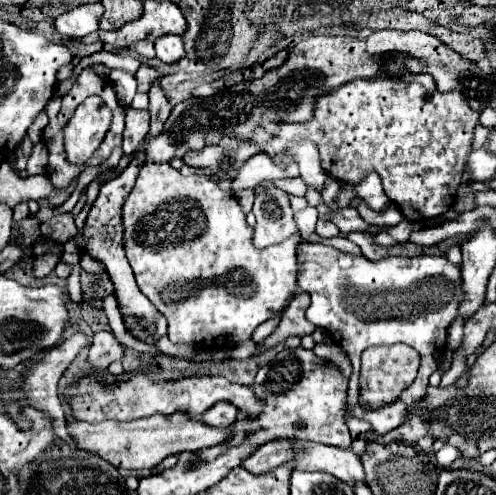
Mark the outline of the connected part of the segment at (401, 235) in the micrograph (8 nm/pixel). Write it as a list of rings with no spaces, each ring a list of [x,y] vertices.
[[[402,219],[398,225],[394,227],[388,227],[386,233],[390,233],[394,239],[398,239],[400,243],[408,243],[408,235],[412,233],[412,225],[408,219]]]

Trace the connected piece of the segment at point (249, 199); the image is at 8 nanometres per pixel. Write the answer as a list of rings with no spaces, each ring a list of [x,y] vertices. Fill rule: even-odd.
[[[244,189],[239,193],[235,194],[235,198],[237,199],[239,205],[245,214],[248,214],[252,211],[253,203],[254,203],[254,193],[252,190]]]

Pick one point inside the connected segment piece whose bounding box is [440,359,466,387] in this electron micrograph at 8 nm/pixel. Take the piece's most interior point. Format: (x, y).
(459, 365)

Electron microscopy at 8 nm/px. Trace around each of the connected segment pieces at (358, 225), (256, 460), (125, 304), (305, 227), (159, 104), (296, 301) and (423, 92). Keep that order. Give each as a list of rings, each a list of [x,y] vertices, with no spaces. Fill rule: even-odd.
[[[344,207],[344,209],[330,209],[330,221],[344,233],[352,231],[372,231],[372,233],[382,233],[382,227],[368,227],[364,219],[360,219],[358,211],[354,207]]]
[[[276,439],[262,445],[254,455],[242,463],[242,467],[254,474],[266,473],[278,465],[292,461],[296,455],[290,439]]]
[[[140,147],[140,151],[136,153],[136,157],[130,161],[130,165],[112,181],[108,181],[106,185],[102,185],[100,189],[100,195],[96,197],[90,213],[88,213],[88,219],[86,219],[86,225],[84,225],[84,237],[78,237],[78,245],[86,245],[86,253],[92,255],[94,259],[102,261],[108,269],[108,275],[114,283],[114,289],[116,289],[116,297],[118,297],[118,303],[120,303],[120,311],[124,315],[124,321],[126,325],[130,327],[130,331],[134,335],[138,335],[144,343],[148,345],[156,345],[156,341],[166,335],[166,319],[164,315],[160,315],[160,311],[156,311],[156,307],[140,293],[136,281],[134,281],[134,273],[128,265],[128,259],[124,257],[124,243],[122,243],[122,237],[124,237],[124,225],[122,225],[122,205],[126,201],[126,197],[130,195],[134,183],[136,183],[136,177],[142,169],[142,165],[146,163],[146,153],[144,153],[144,147]],[[138,317],[144,317],[146,323],[150,325],[150,329],[146,331],[140,323],[138,323]]]
[[[306,207],[304,211],[296,213],[296,215],[294,215],[294,219],[296,219],[296,223],[298,223],[298,227],[300,227],[302,235],[310,235],[310,233],[314,231],[314,227],[316,227],[318,211],[316,211],[314,207]]]
[[[158,83],[152,85],[148,95],[150,95],[150,107],[148,107],[148,111],[150,111],[150,131],[146,135],[146,141],[150,141],[152,137],[158,137],[162,133],[164,123],[166,123],[170,111],[172,111],[172,105],[164,97],[164,91],[160,89]]]
[[[304,291],[298,293],[298,295],[290,301],[290,305],[286,307],[286,311],[284,311],[284,315],[282,315],[276,331],[258,347],[258,351],[256,351],[254,355],[260,355],[260,353],[268,351],[268,349],[276,347],[278,343],[284,343],[284,341],[286,341],[288,337],[292,337],[292,335],[296,335],[296,337],[312,335],[312,333],[316,331],[316,325],[312,325],[312,323],[304,317],[304,313],[306,313],[308,307],[310,307],[310,295],[304,293]]]
[[[400,71],[396,77],[382,73],[372,79],[354,79],[340,85],[340,89],[320,95],[314,105],[314,117],[302,125],[278,123],[280,133],[270,139],[264,153],[268,153],[275,162],[276,157],[284,153],[288,141],[308,139],[318,147],[320,165],[326,175],[348,183],[360,183],[370,171],[376,171],[390,201],[396,203],[412,223],[426,223],[444,215],[454,205],[478,117],[480,113],[472,111],[458,91],[440,93],[434,79],[426,73],[412,75],[408,71]]]

